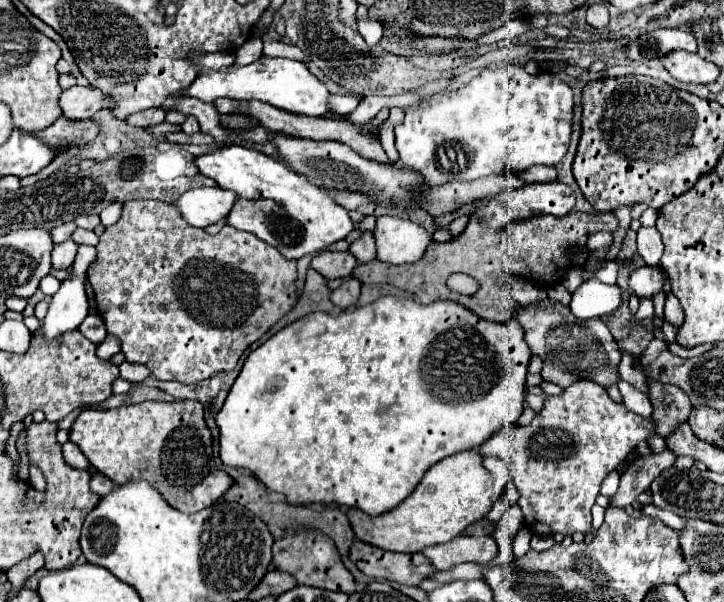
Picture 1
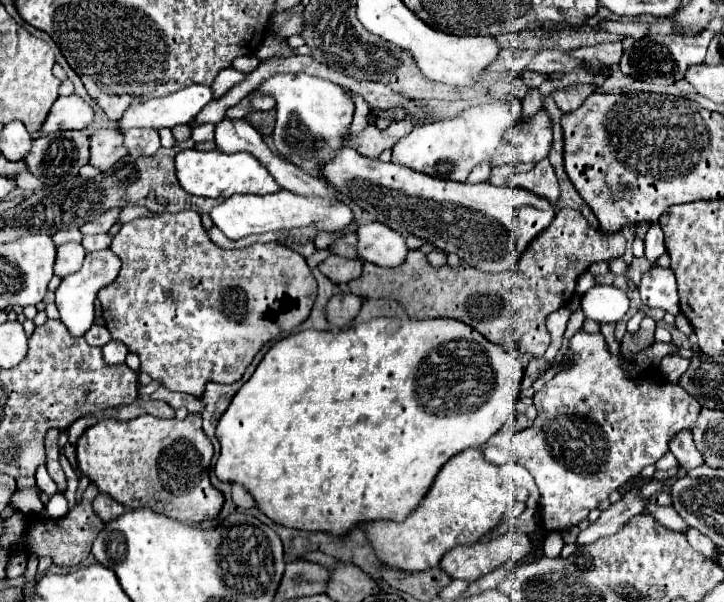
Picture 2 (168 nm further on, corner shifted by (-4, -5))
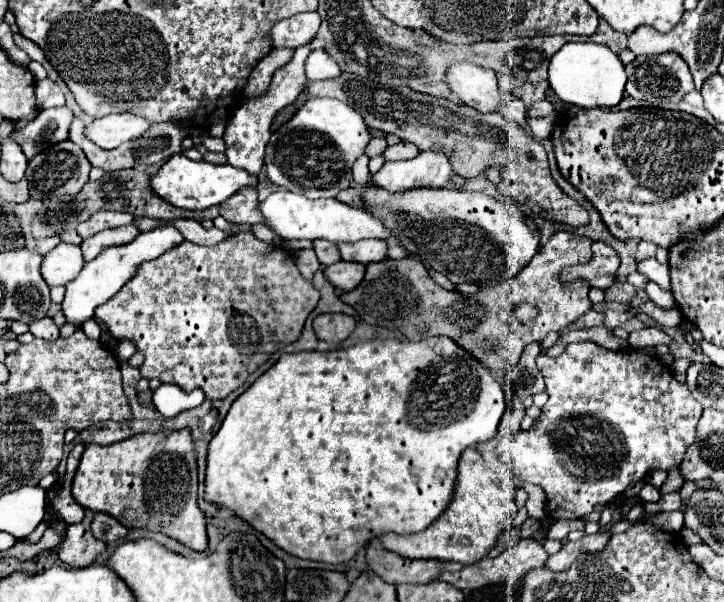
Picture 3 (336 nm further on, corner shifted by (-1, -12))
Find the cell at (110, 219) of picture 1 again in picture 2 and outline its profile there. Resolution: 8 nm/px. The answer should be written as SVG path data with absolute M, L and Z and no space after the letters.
M127 205L127 207L123 207L121 209L121 215L119 215L119 225L123 225L123 223L129 223L131 219L135 219L135 217L143 217L143 215L149 215L149 209L145 209L145 207L137 207L137 205Z

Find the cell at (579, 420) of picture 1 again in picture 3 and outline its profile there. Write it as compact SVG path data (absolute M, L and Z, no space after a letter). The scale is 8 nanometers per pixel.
M572 342L556 358L540 352L536 364L546 378L550 400L544 404L532 430L518 432L510 440L508 454L522 482L532 482L546 492L548 510L554 520L584 518L598 506L612 502L632 482L644 480L650 472L678 466L686 448L694 442L696 424L704 408L660 358L644 350L630 346L624 350L608 350L596 342Z

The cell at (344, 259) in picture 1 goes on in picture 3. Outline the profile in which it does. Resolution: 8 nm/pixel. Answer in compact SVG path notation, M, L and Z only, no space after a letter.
M344 260L326 266L326 278L344 292L354 290L362 282L364 272L366 272L366 264L354 264Z

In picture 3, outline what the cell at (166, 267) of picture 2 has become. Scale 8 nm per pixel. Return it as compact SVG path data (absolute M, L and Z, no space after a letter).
M248 230L216 246L182 242L158 260L142 264L136 280L130 280L118 296L98 306L94 316L108 326L114 338L136 342L136 348L146 356L140 368L144 378L178 384L186 392L200 388L210 400L220 400L240 388L248 374L264 364L276 350L300 338L304 322L318 300L320 292L298 272L292 254L282 246L276 248L274 244L258 240Z

